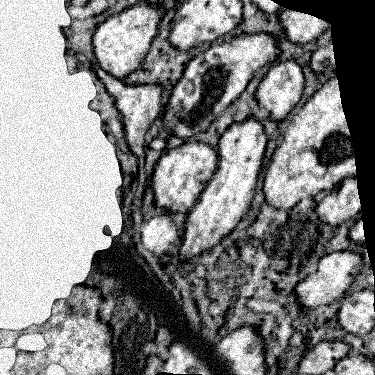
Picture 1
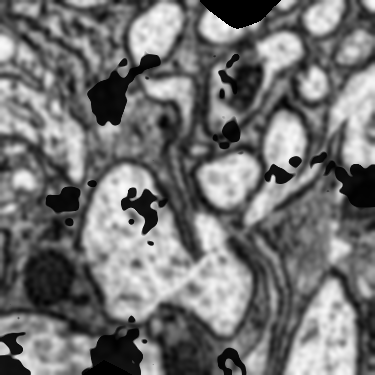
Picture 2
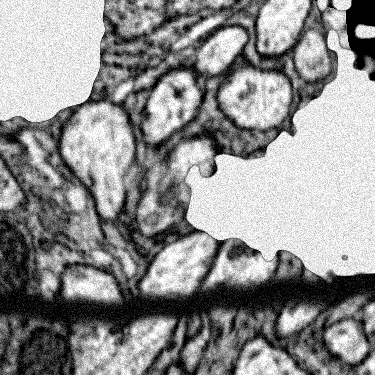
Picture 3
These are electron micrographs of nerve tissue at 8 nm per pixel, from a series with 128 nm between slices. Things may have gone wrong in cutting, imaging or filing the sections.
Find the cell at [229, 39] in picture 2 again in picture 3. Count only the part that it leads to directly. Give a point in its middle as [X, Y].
[176, 100]

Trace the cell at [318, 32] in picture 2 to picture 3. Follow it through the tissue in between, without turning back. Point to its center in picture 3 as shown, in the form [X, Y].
[249, 99]

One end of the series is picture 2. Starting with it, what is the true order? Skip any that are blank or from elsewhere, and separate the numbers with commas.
2, 1, 3

